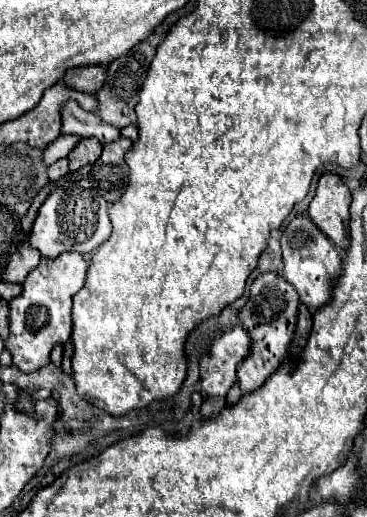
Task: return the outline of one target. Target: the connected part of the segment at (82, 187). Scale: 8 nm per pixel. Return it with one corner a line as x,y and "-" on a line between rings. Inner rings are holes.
80,178
80,180
66,182
62,188
54,190
40,206
30,232
30,246
38,250
42,258
54,260
62,252
92,254
104,240
108,240
108,234
110,234
108,202
100,198
100,194
96,194
88,178
-
60,196
62,196
62,224
60,224
60,212
58,212

